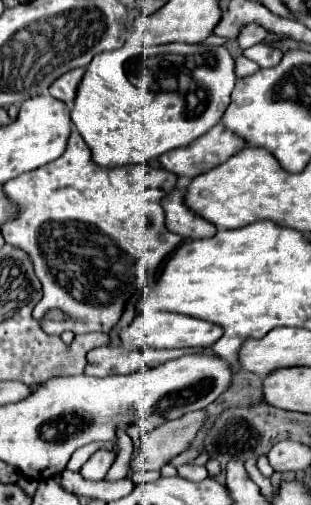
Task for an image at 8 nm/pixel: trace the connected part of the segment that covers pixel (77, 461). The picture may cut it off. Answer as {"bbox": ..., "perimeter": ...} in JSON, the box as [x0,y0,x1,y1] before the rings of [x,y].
{"bbox":[68,443,116,471],"perimeter":[[[90,443],[90,445],[84,445],[84,447],[80,447],[80,449],[76,449],[74,451],[74,455],[72,455],[72,459],[68,461],[68,469],[70,471],[80,471],[80,467],[90,459],[90,455],[96,451],[96,449],[100,449],[100,447],[116,447],[116,443]]]}

